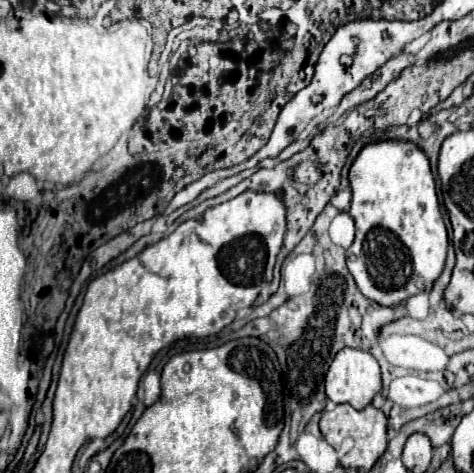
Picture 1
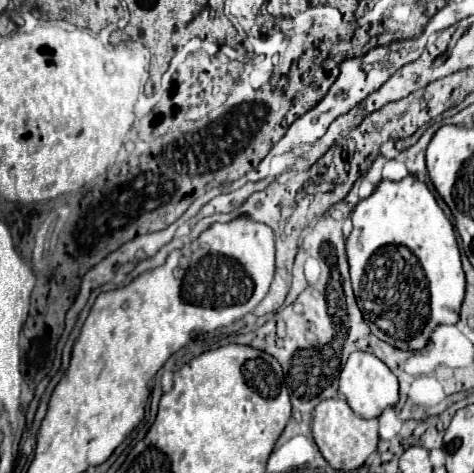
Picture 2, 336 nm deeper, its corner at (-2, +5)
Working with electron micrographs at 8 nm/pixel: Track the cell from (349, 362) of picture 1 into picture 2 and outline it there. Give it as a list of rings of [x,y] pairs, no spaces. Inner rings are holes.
[[[354,351],[340,373],[340,389],[346,403],[352,407],[352,411],[364,419],[378,417],[386,407],[396,405],[398,401],[398,379],[396,375],[372,353],[366,351]]]

